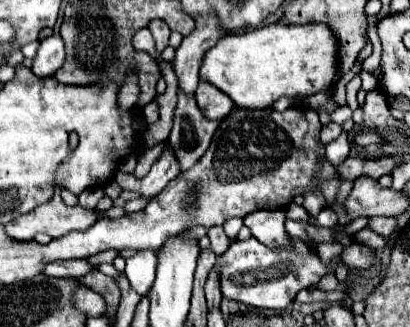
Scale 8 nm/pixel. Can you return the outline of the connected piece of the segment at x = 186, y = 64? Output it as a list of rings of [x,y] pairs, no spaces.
[[[197,16],[195,24],[195,30],[183,38],[171,62],[179,80],[179,90],[189,98],[195,96],[199,84],[199,66],[203,54],[213,48],[221,36],[225,36],[225,32],[217,28],[217,20],[213,16]]]

